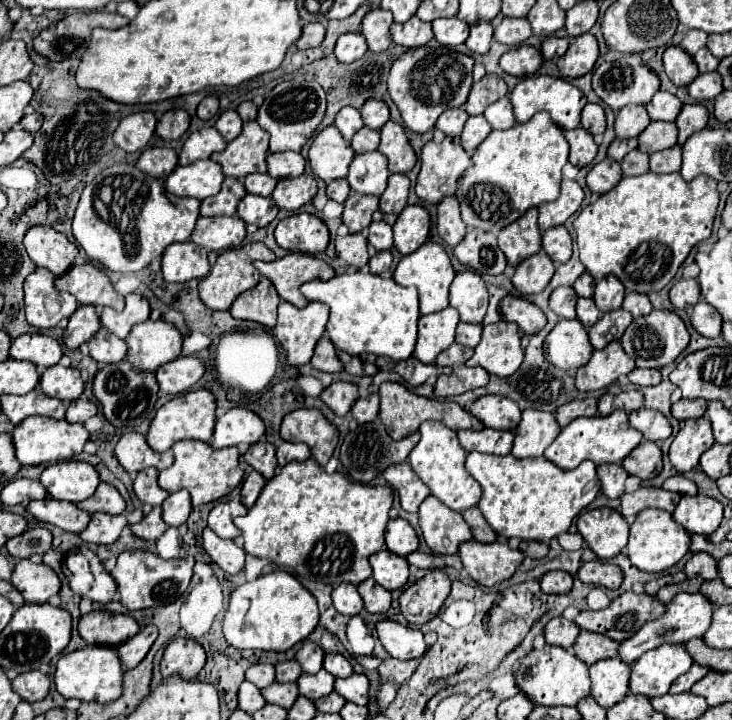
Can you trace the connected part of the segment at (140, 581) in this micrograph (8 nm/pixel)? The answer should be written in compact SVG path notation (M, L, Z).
M123 551L117 557L117 565L111 571L113 579L119 585L121 591L121 603L129 609L147 609L147 607L157 607L157 605L169 605L177 601L189 587L191 577L193 577L193 565L195 557L181 557L181 559L161 559L151 551Z

